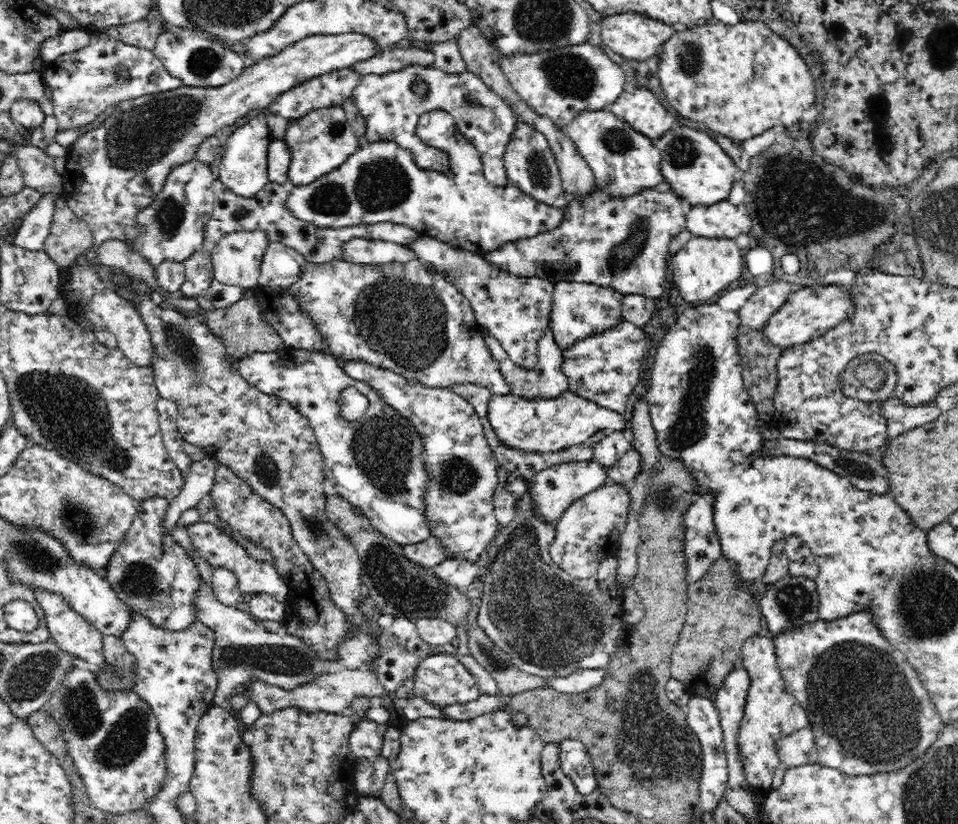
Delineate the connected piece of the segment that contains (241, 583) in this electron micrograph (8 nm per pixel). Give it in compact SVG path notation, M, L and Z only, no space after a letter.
M197 522L187 528L188 536L198 554L210 563L213 568L224 568L234 574L237 580L238 591L244 595L258 595L261 593L274 597L277 601L285 602L289 597L288 586L278 576L270 562L252 560L246 551L227 534L222 534L219 528L208 522Z

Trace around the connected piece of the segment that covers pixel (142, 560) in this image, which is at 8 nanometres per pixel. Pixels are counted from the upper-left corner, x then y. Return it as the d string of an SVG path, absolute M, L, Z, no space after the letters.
M160 497L141 501L132 526L118 543L102 574L130 610L144 613L160 627L177 631L196 621L193 600L199 578L185 550L174 542L172 535L162 530L167 502Z

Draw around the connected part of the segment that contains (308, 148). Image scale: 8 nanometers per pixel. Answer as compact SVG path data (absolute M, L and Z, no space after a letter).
M341 105L327 107L312 110L303 118L288 120L285 141L292 149L288 187L318 180L323 174L338 168L346 157L356 152L363 143L363 140L353 133L344 108L341 108Z

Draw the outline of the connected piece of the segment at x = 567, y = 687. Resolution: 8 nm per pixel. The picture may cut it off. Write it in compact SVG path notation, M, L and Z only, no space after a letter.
M589 668L575 670L570 676L546 679L548 679L548 686L554 690L566 695L578 695L600 686L606 677L605 668Z

